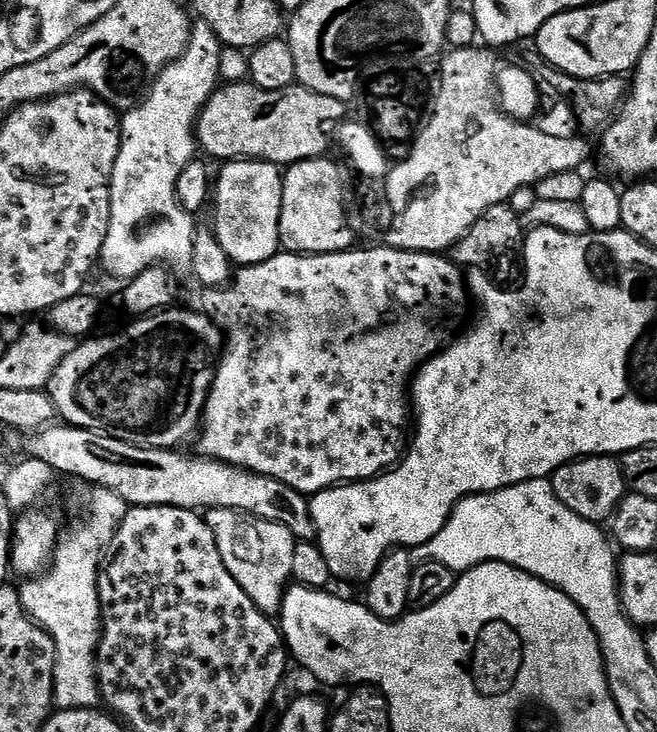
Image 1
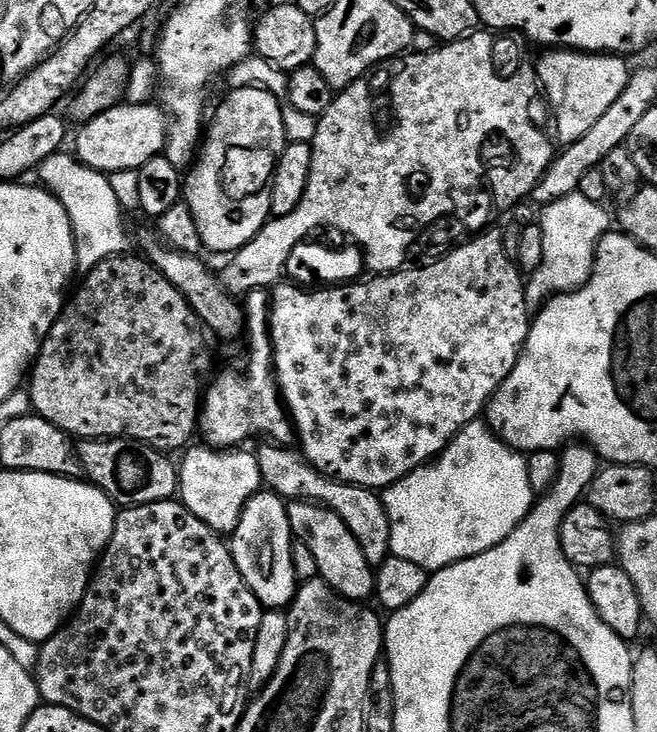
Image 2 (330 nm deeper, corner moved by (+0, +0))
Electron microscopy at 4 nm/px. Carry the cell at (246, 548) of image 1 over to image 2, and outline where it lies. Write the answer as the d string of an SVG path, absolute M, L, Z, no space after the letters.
M189 447L183 453L184 461L179 461L178 500L184 503L183 511L187 515L198 518L212 532L231 534L242 518L244 507L261 491L264 482L256 452L196 447Z

